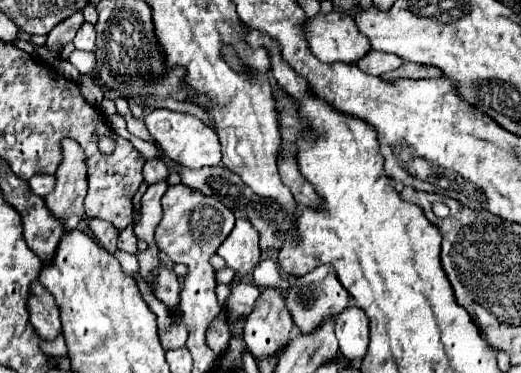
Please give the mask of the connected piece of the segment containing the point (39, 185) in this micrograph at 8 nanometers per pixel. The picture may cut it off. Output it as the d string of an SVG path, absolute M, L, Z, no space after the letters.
M34 175L28 183L30 183L32 193L44 197L44 195L48 195L48 193L52 191L52 187L56 185L56 175Z

